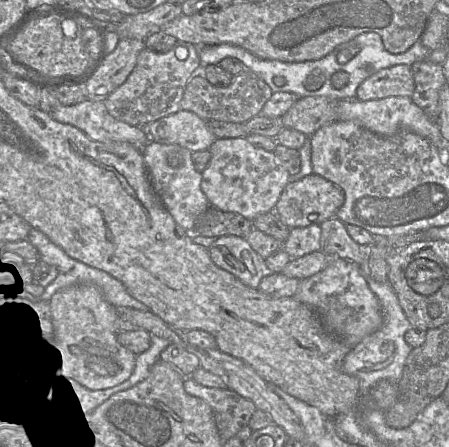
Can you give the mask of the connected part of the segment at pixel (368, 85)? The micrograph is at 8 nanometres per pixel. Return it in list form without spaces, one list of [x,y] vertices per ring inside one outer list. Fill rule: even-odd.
[[[399,64],[382,69],[364,80],[357,88],[356,99],[367,101],[392,96],[411,98],[414,89],[411,66]]]

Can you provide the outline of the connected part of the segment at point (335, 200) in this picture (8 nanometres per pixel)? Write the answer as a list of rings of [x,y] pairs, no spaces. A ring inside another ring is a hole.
[[[312,173],[296,181],[290,181],[284,188],[274,212],[289,228],[320,225],[325,220],[334,218],[343,205],[345,195],[343,190],[333,182],[320,175]]]

